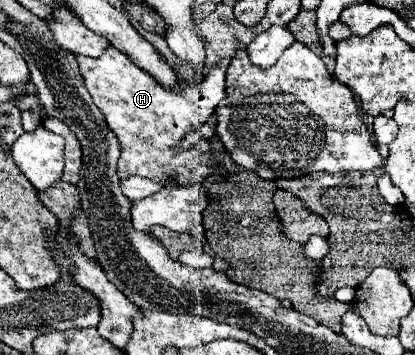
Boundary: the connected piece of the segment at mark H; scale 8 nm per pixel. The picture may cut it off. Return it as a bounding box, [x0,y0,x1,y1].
[77,48,229,186]

